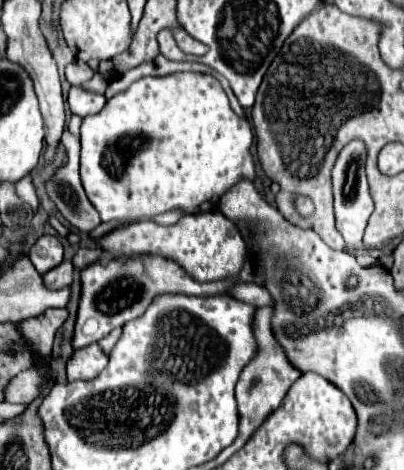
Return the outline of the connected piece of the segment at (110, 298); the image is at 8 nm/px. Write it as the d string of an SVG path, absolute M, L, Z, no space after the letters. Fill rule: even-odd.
M243 235L243 237L245 237L245 243L247 243L245 265L243 265L239 275L229 277L227 281L223 281L223 279L211 281L211 283L195 281L193 277L189 277L185 273L185 269L181 269L181 265L177 261L167 259L167 257L159 257L159 255L137 255L137 257L127 257L127 259L109 259L107 263L95 261L95 263L87 265L81 271L83 291L81 291L79 311L77 311L73 347L81 349L89 343L103 339L115 327L123 327L127 321L143 315L147 311L149 303L153 303L155 297L165 295L165 293L211 297L211 295L219 295L219 293L227 293L235 283L241 283L241 281L243 283L257 283L257 285L263 287L265 285L265 277L263 277L263 269L261 269L263 251L257 249L257 243L255 243L253 237L247 237L247 235ZM253 253L255 253L255 263L253 263L253 257L251 257Z

